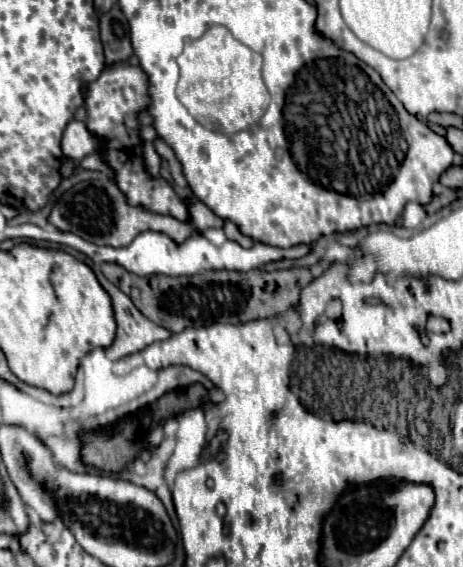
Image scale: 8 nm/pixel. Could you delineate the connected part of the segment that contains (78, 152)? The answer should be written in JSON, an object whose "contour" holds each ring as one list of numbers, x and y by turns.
{"contour":[[70,120,66,126,66,132,62,134,62,154,68,160,82,160,88,154,94,154,100,150,100,140,96,140,88,130,84,122]]}

